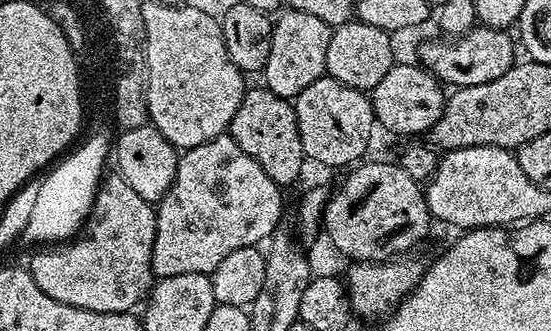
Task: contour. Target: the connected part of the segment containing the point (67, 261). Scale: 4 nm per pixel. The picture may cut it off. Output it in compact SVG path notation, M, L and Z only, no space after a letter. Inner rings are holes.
M109 174L100 181L88 228L89 233L82 240L77 238L64 246L50 247L50 252L35 253L27 261L29 272L43 294L51 294L51 298L67 306L88 312L133 312L155 283L156 207L139 198L139 193L131 190L121 176Z

